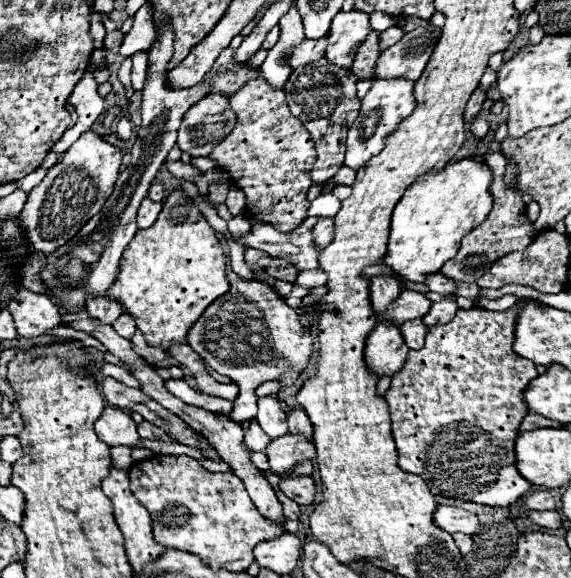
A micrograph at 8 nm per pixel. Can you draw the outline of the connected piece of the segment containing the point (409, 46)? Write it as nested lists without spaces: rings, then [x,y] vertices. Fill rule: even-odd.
[[[435,25],[417,27],[405,33],[399,43],[395,43],[391,49],[385,49],[379,55],[373,71],[373,79],[403,77],[409,81],[417,81],[439,37],[441,37],[441,29],[437,29]]]

